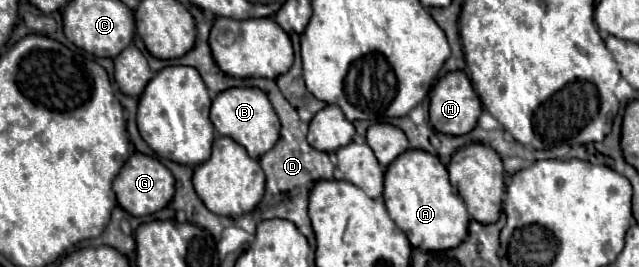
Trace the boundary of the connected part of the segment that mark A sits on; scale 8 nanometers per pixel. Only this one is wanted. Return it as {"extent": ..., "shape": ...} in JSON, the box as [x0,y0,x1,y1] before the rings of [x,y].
{"extent":[384,149,470,251],"shape":[[[422,149],[404,151],[400,157],[396,157],[396,161],[392,161],[392,165],[388,165],[386,175],[384,175],[384,203],[386,203],[386,209],[388,209],[390,217],[394,219],[394,223],[408,237],[410,245],[418,247],[422,251],[454,249],[464,241],[464,237],[468,233],[468,221],[470,221],[468,211],[466,211],[458,191],[454,191],[454,187],[450,185],[446,167],[440,163],[438,157],[430,155],[428,151],[422,151]]]}

